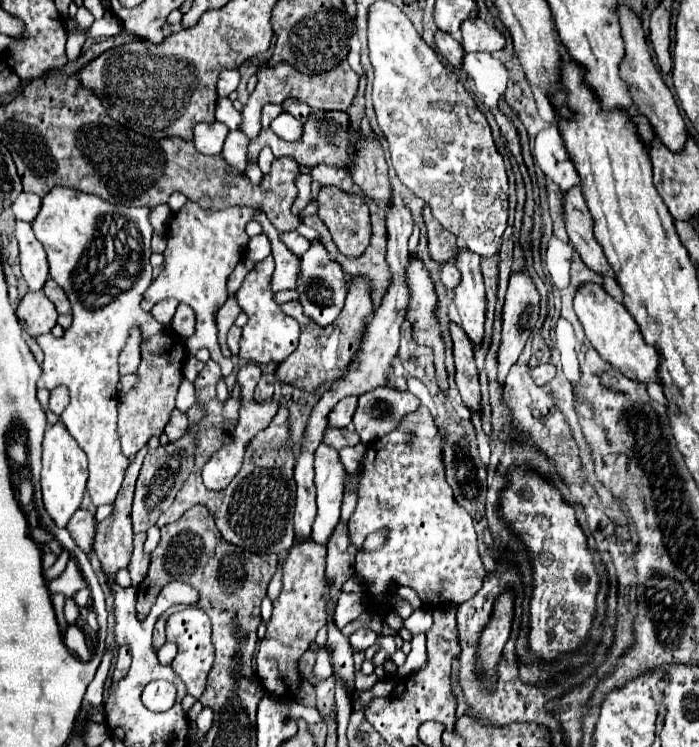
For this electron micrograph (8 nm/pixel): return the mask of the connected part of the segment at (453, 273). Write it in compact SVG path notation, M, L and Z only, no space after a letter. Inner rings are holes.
M444 262L440 264L440 280L446 288L454 288L454 284L458 284L458 268L454 262Z

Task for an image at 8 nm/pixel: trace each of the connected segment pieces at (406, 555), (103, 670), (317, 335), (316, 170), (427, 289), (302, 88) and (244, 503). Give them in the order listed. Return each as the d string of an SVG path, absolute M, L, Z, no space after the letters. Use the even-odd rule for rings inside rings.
M420 406L410 418L404 418L400 430L378 438L378 442L368 448L354 492L358 504L350 518L350 542L362 548L370 532L382 526L390 528L388 544L378 552L356 554L354 570L366 582L372 608L396 586L418 590L422 602L430 606L440 606L442 602L462 604L482 588L486 570L478 554L474 522L468 510L458 506L446 482L438 426L426 406ZM408 432L416 434L412 444L404 442Z
M106 652L106 656L102 658L102 664L100 664L94 680L90 682L90 686L88 686L88 690L86 690L86 696L84 696L84 700L86 700L88 704L92 704L94 708L100 708L102 702L104 702L104 698L102 698L102 686L104 686L108 668L110 668L110 658L112 658L112 654Z
M354 278L350 282L350 290L346 296L346 304L336 318L334 324L326 328L318 328L306 314L302 314L302 306L298 300L280 304L282 312L292 316L300 324L300 344L298 348L276 368L276 378L280 382L292 384L300 388L302 392L318 392L320 386L330 386L338 382L340 378L346 376L350 364L358 356L360 350L360 338L366 332L366 322L374 316L374 304L372 304L372 294L370 294L370 280L368 278Z
M318 164L312 168L310 176L320 182L320 184L330 184L330 186L344 186L346 192L356 192L354 182L350 180L350 174L346 174L346 170L338 170L334 166L326 166L326 164Z
M412 262L408 266L408 284L410 284L410 306L408 306L408 320L414 324L414 340L418 344L434 348L434 364L438 372L438 384L446 392L446 370L444 370L444 344L440 338L440 326L434 316L436 306L436 292L434 284L422 266L422 262Z
M280 62L272 68L262 66L258 72L258 86L256 90L250 94L248 104L242 110L242 126L240 130L248 136L248 140L254 140L260 132L260 108L264 104L280 104L286 98L298 98L304 100L308 106L312 106L312 110L348 110L348 106L354 102L356 92L358 92L358 80L360 76L348 66L348 62L342 62L338 68L324 72L324 74L300 74L298 70L294 70L290 64Z
M280 408L276 418L270 422L270 426L262 432L258 432L252 442L246 446L244 462L240 472L234 476L230 486L222 492L206 490L200 478L200 470L206 464L206 458L212 456L218 448L232 442L232 436L220 434L216 428L208 428L198 438L198 450L196 450L196 464L188 478L188 482L180 488L176 494L172 506L160 514L158 526L176 522L188 508L194 504L204 504L210 514L216 520L216 526L226 538L226 542L232 542L244 550L250 550L254 554L282 554L294 544L294 528L292 528L292 512L294 512L294 454L288 446L288 414L286 408Z

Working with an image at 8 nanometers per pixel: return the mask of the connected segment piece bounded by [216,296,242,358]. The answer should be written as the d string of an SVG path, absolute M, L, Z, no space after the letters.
M230 296L230 298L222 304L222 308L218 310L218 314L216 314L218 340L220 340L222 354L224 354L226 358L230 358L230 356L232 356L232 354L230 354L230 350L228 350L228 346L226 346L226 334L228 334L228 330L230 330L232 322L236 320L236 316L238 316L238 314L242 314L242 308L240 308L240 304L238 304L236 296Z

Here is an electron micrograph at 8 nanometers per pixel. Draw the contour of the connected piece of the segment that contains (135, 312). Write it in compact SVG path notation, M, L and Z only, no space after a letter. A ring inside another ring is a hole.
M54 186L46 196L42 196L42 208L32 222L32 230L36 238L42 242L48 264L50 264L50 276L52 280L62 286L66 296L72 304L72 326L64 332L62 338L56 338L52 334L38 336L38 344L44 350L44 362L42 362L42 378L38 380L38 388L56 388L60 384L70 388L70 404L62 412L62 422L66 430L72 434L72 438L78 442L78 446L88 456L88 494L94 506L112 504L120 484L124 480L128 458L120 450L120 440L116 434L116 404L118 404L118 356L122 348L128 342L130 330L138 328L142 334L142 342L156 334L172 334L172 324L162 324L152 318L152 314L146 314L140 308L142 294L152 282L152 266L150 266L150 238L152 238L152 226L148 222L148 208L128 208L120 206L120 214L116 214L114 204L104 202L96 194L86 194L80 190L72 190L68 186Z

